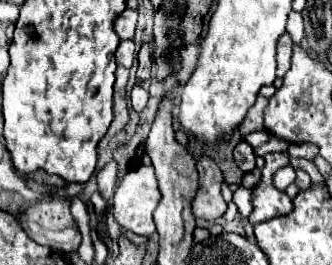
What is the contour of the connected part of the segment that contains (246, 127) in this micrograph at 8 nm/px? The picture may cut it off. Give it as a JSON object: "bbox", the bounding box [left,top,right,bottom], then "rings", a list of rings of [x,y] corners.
{"bbox":[240,96,268,134],"rings":[[[258,96],[256,104],[248,110],[246,114],[246,120],[240,124],[240,134],[248,134],[248,132],[254,132],[254,130],[264,130],[264,108],[268,104],[268,98],[264,96]]]}

